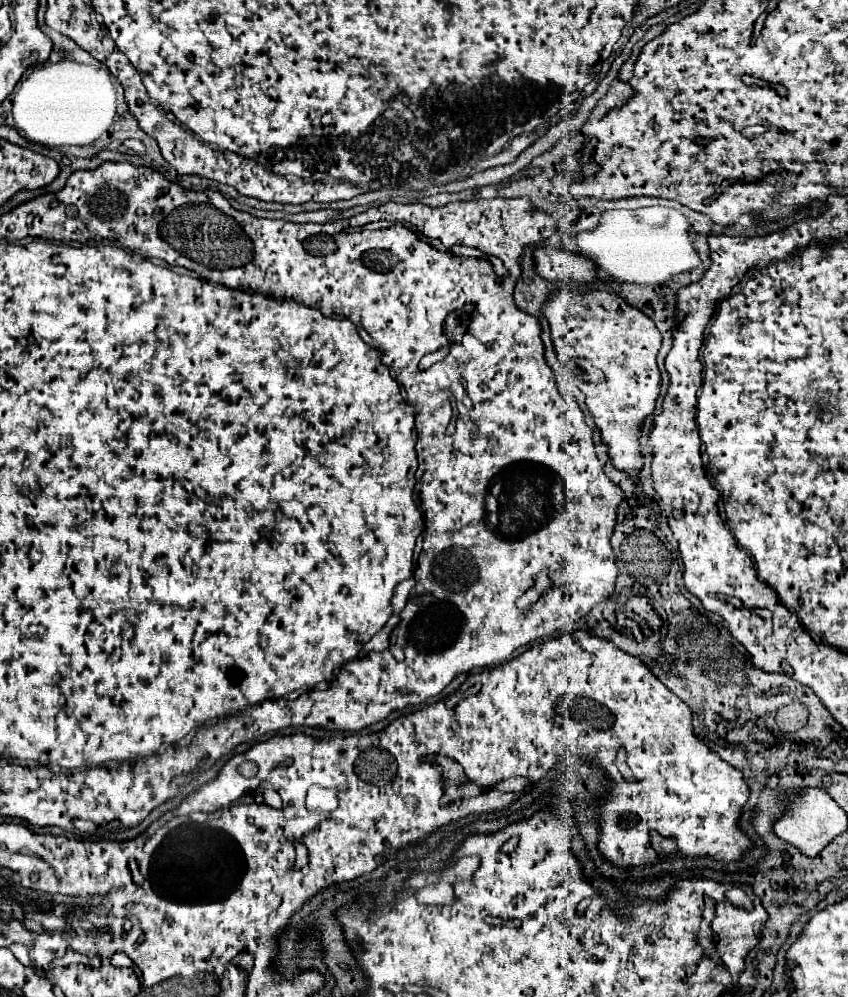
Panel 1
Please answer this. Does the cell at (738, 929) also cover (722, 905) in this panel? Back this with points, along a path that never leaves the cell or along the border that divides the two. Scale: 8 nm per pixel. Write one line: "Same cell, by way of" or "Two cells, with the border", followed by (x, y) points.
Same cell, by way of (737, 931), (726, 927)

